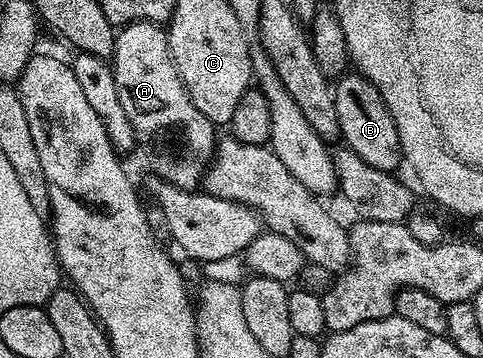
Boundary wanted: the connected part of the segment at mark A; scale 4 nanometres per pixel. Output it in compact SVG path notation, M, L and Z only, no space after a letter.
M131 21L115 35L115 54L109 59L117 79L117 95L140 142L151 148L154 176L182 189L198 190L215 153L217 126L189 99L171 58L167 31L153 21Z

